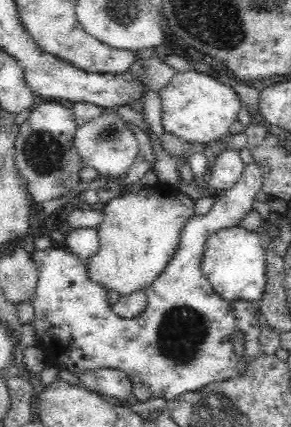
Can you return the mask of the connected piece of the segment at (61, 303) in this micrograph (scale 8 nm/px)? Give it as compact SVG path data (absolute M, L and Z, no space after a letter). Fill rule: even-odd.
M254 162L245 166L242 176L229 189L214 196L214 203L207 213L190 216L181 231L178 248L173 257L152 281L152 285L144 290L147 295L144 311L132 319L124 319L113 313L108 303L107 290L87 277L85 259L61 248L30 252L38 271L34 297L30 300L34 316L30 325L35 330L37 337L35 345L43 352L43 362L45 361L47 368L61 367L74 374L99 369L121 369L135 385L147 387L147 391L151 393L150 397L163 397L165 400L173 400L179 395L201 389L215 381L241 376L249 361L261 355L259 341L262 329L258 325L258 308L255 304L243 301L227 302L215 294L210 282L201 273L200 261L206 239L211 234L239 226L252 208L255 194L262 187L261 177L261 166L255 165ZM233 331L246 334L246 351L241 360L231 350L229 335Z

